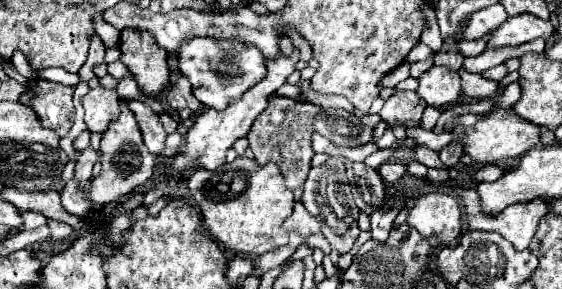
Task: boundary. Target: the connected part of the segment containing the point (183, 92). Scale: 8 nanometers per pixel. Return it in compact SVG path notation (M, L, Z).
M183 74L177 76L173 88L167 92L167 102L169 102L169 106L175 108L175 110L189 108L193 114L197 114L197 112L203 110L203 106L199 104L199 100L195 100L195 96L193 96L193 92L191 92L189 80L187 80Z

